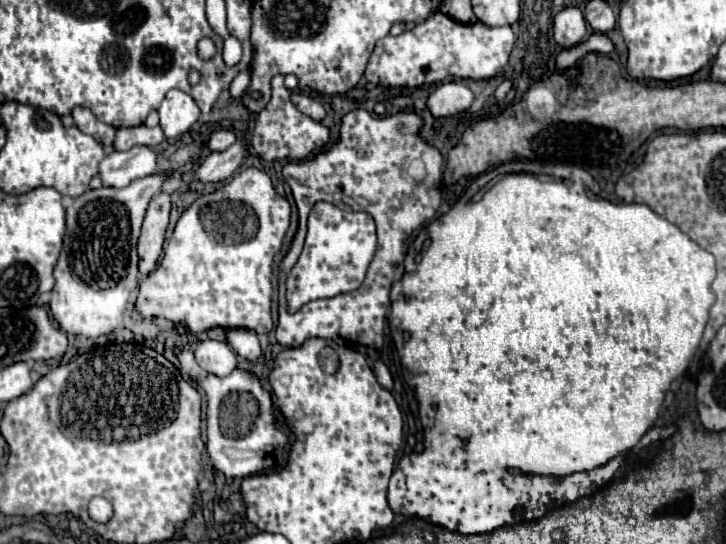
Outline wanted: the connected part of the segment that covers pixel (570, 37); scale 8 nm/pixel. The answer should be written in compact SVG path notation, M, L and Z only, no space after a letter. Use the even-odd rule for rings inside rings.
M569 5L555 15L553 35L559 45L573 47L585 37L585 33L587 33L587 23L585 23L585 17L579 7Z

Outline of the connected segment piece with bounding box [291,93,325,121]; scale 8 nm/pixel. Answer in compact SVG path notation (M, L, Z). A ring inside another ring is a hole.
M293 93L293 95L291 95L291 101L293 101L293 105L295 105L301 113L309 115L309 117L315 119L315 121L321 121L321 119L325 117L323 105L321 105L319 101L311 99L311 97L305 97L305 95L301 95L301 93Z

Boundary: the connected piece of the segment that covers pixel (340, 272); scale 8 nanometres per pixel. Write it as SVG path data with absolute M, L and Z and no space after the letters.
M325 201L315 203L309 215L309 231L303 253L287 279L289 311L297 311L301 305L313 299L335 297L339 293L357 289L365 279L365 271L375 255L375 247L377 247L375 221L369 213L341 211L333 203Z

